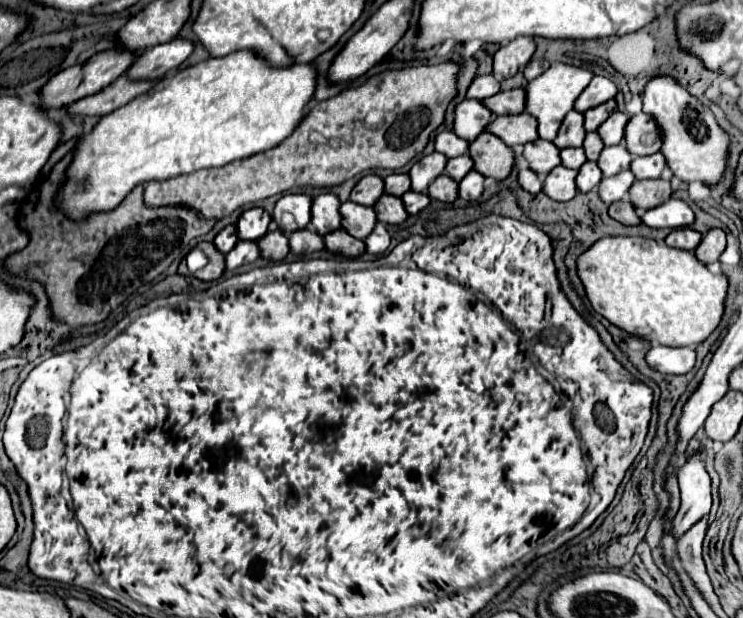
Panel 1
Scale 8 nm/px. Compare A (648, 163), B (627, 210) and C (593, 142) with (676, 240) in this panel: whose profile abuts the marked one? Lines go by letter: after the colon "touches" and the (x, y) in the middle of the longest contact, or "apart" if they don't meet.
A: apart
B: apart
C: apart

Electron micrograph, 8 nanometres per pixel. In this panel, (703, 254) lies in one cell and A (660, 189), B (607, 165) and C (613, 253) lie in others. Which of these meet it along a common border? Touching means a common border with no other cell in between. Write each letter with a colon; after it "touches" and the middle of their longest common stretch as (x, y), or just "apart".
A: apart
B: apart
C: touches (699, 260)

